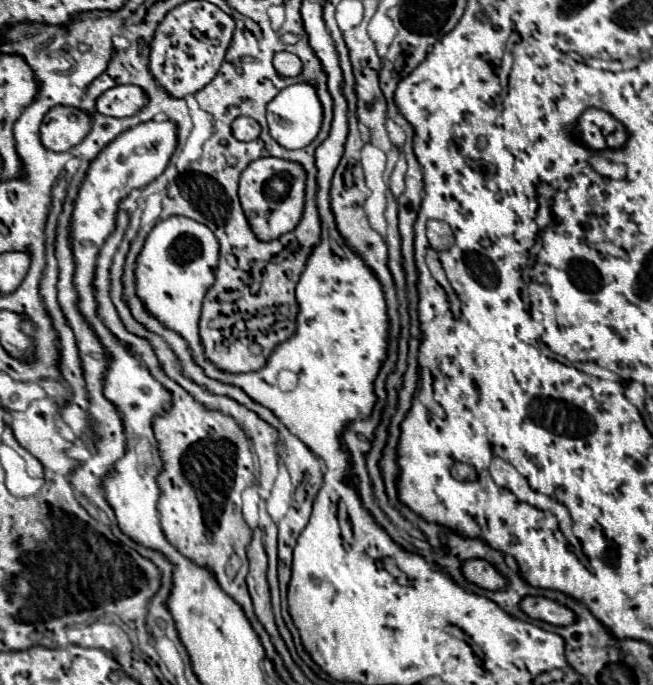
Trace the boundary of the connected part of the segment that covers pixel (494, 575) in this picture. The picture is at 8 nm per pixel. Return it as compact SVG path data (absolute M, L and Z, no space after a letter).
M466 560L462 566L464 576L486 590L500 590L506 588L506 578L490 564L488 560Z

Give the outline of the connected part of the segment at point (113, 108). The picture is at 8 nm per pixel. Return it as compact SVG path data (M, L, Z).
M114 86L106 90L98 102L96 110L104 116L114 116L114 118L128 118L140 112L148 104L148 96L144 96L142 88L136 86Z

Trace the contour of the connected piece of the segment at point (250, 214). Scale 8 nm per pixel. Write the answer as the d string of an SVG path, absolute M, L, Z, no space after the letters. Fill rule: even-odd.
M260 158L248 164L248 168L240 176L240 202L242 210L256 232L260 240L274 240L292 228L302 218L304 212L304 194L306 194L306 172L302 164L290 162L290 160L280 160L280 158ZM270 192L270 200L266 196Z

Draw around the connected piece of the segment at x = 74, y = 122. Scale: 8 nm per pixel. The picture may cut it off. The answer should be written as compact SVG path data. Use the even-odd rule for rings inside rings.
M56 106L42 122L42 146L52 152L66 152L90 132L90 116L78 108Z

